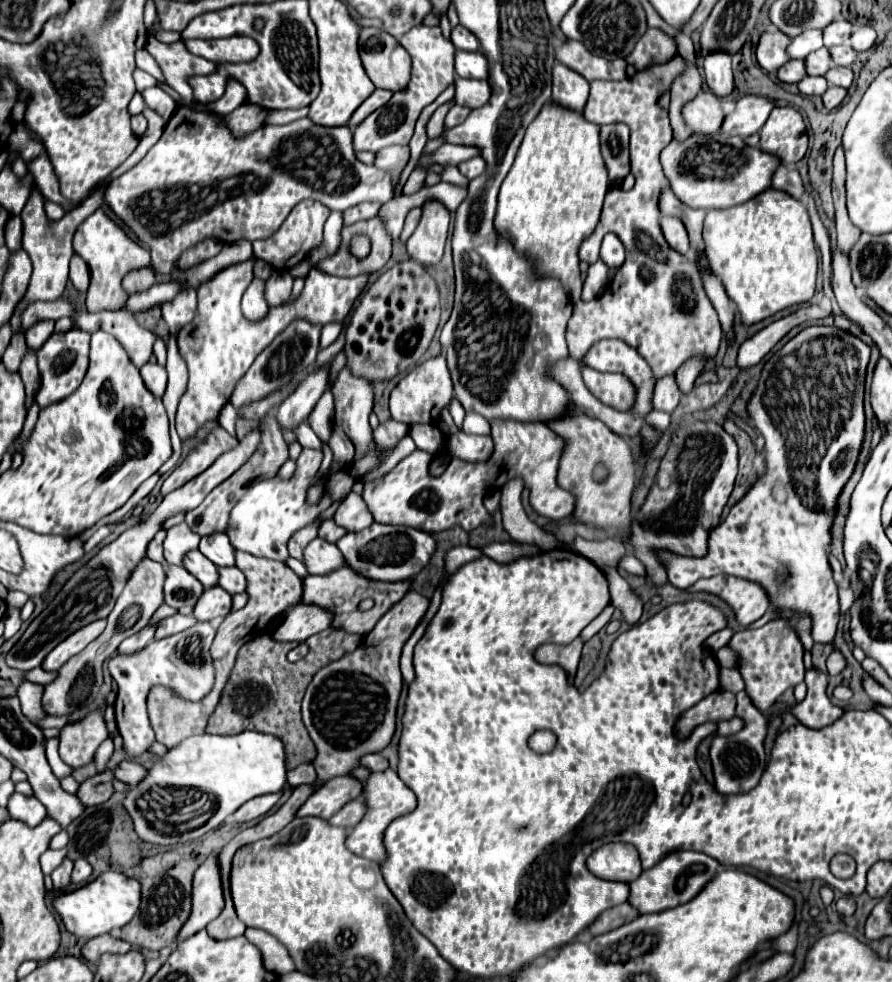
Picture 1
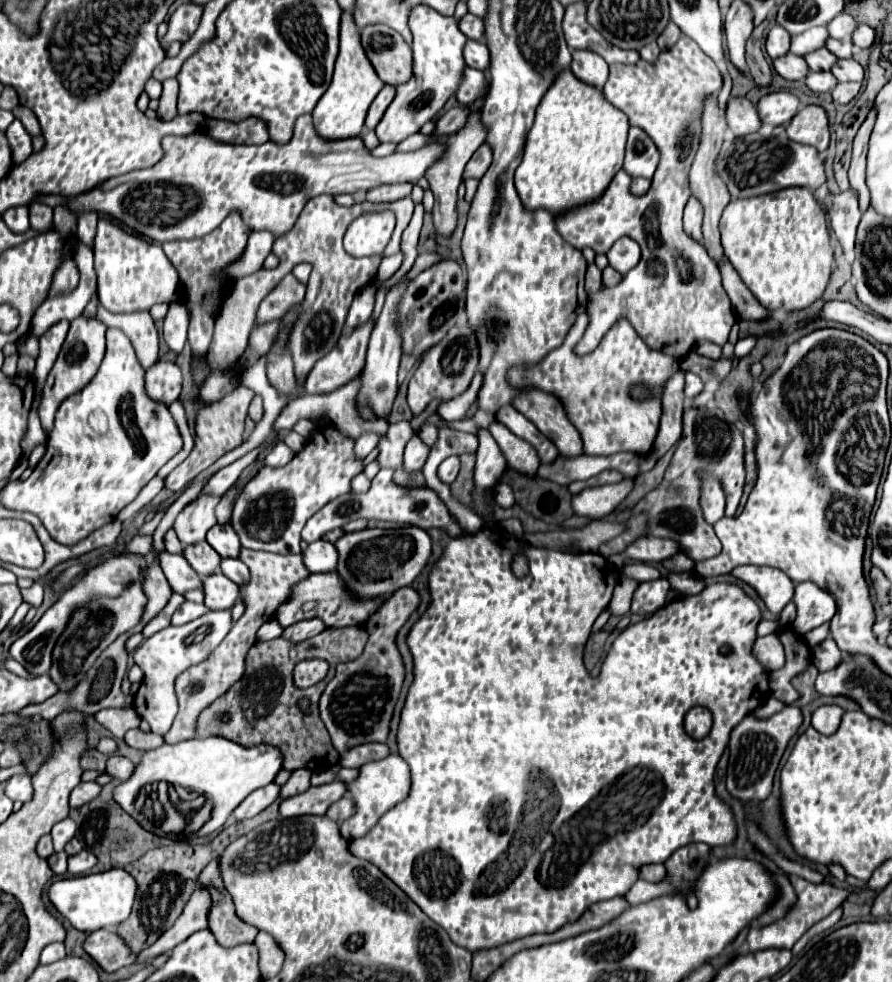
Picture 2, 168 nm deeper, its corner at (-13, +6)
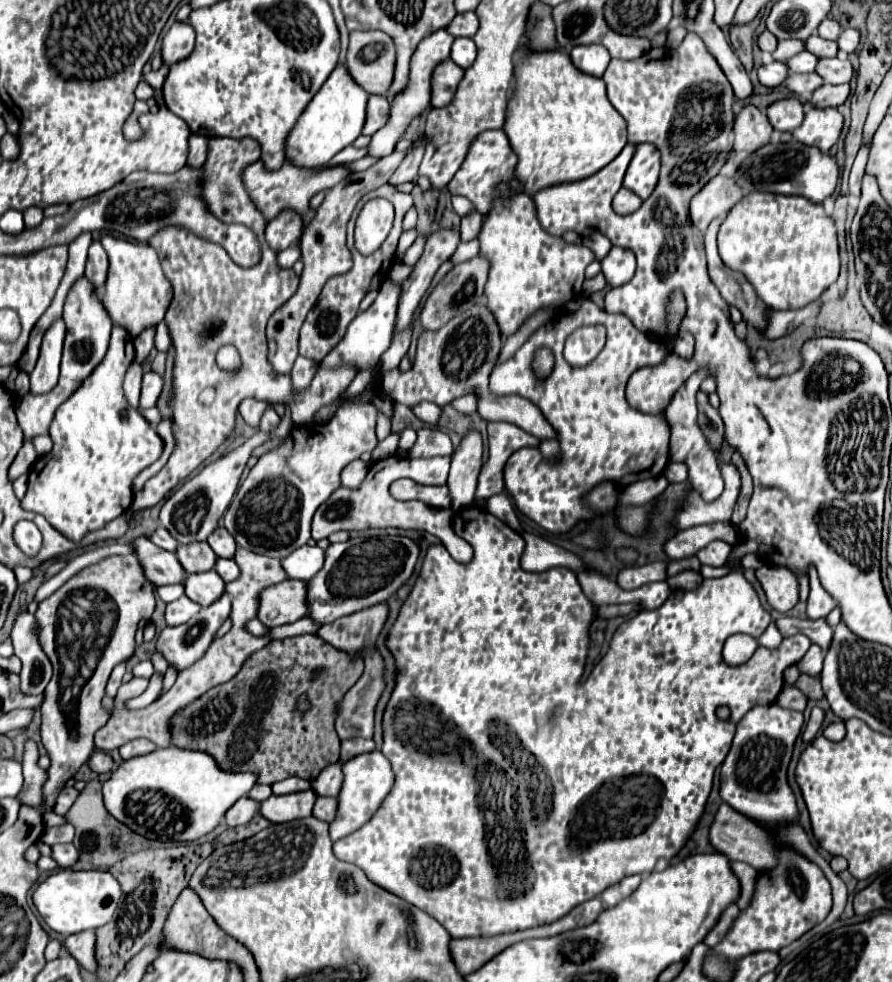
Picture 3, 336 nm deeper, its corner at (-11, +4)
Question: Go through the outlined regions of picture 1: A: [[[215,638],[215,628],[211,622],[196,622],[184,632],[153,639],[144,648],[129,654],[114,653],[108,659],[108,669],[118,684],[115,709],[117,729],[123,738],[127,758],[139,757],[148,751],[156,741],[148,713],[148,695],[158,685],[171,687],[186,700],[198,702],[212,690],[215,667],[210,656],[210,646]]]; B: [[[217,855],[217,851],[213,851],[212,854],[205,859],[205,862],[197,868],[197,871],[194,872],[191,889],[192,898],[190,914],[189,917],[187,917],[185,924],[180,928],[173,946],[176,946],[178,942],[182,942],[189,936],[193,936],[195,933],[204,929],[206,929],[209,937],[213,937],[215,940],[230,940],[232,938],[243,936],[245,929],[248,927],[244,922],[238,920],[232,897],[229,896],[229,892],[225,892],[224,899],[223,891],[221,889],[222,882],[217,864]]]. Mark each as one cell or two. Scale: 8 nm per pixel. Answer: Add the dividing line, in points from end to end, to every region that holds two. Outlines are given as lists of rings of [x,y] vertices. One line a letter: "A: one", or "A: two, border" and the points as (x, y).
A: one
B: two, border (224, 899), (221, 911), (206, 928)

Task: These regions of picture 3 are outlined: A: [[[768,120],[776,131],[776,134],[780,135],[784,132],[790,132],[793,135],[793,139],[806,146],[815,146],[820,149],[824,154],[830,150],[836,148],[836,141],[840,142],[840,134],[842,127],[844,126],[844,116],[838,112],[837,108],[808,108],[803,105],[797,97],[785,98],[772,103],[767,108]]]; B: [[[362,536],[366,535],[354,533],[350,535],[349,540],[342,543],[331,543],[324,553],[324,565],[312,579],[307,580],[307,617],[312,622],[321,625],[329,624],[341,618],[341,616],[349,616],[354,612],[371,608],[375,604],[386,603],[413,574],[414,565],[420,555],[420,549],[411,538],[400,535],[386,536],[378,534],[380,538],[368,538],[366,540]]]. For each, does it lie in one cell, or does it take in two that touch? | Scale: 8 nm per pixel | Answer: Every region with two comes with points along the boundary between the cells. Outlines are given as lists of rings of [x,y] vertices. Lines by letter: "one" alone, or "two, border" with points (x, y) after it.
A: two, border (807, 109), (799, 126), (790, 132)
B: one

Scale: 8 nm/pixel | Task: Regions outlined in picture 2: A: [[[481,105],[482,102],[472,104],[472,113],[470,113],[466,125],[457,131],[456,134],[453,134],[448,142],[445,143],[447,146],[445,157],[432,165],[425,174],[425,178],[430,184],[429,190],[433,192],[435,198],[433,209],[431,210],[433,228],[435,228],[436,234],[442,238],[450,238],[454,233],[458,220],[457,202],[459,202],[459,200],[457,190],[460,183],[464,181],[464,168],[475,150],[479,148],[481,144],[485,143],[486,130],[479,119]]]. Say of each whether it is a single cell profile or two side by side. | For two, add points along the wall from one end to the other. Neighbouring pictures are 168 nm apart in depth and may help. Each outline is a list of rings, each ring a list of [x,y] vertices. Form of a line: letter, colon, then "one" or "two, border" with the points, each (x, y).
A: one

